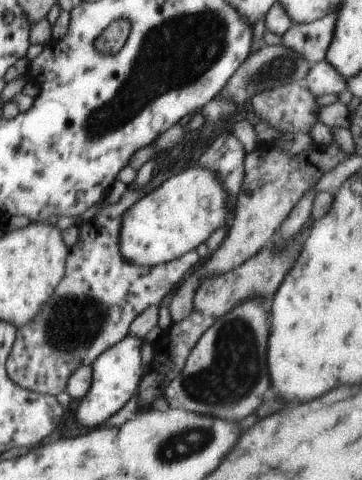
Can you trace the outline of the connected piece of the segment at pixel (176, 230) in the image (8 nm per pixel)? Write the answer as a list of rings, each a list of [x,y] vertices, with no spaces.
[[[190,166],[177,175],[172,175],[148,192],[140,202],[132,204],[128,212],[122,217],[122,228],[120,228],[120,254],[126,262],[140,264],[154,268],[158,264],[164,264],[184,256],[187,252],[196,251],[200,244],[204,244],[211,234],[218,228],[225,228],[226,221],[233,211],[228,208],[228,190],[224,190],[220,178],[206,170],[204,166]]]

